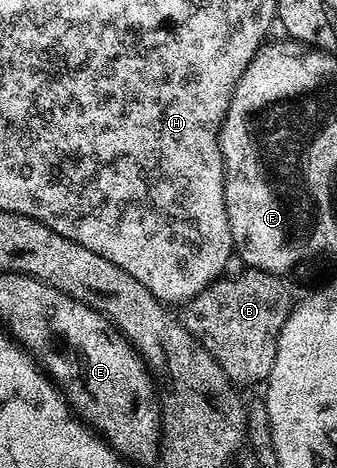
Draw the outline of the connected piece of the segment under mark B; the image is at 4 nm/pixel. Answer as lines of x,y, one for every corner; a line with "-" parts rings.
247,268
237,280
222,277
182,307
183,327
221,364
236,387
266,383
277,356
277,340
293,309
282,277

